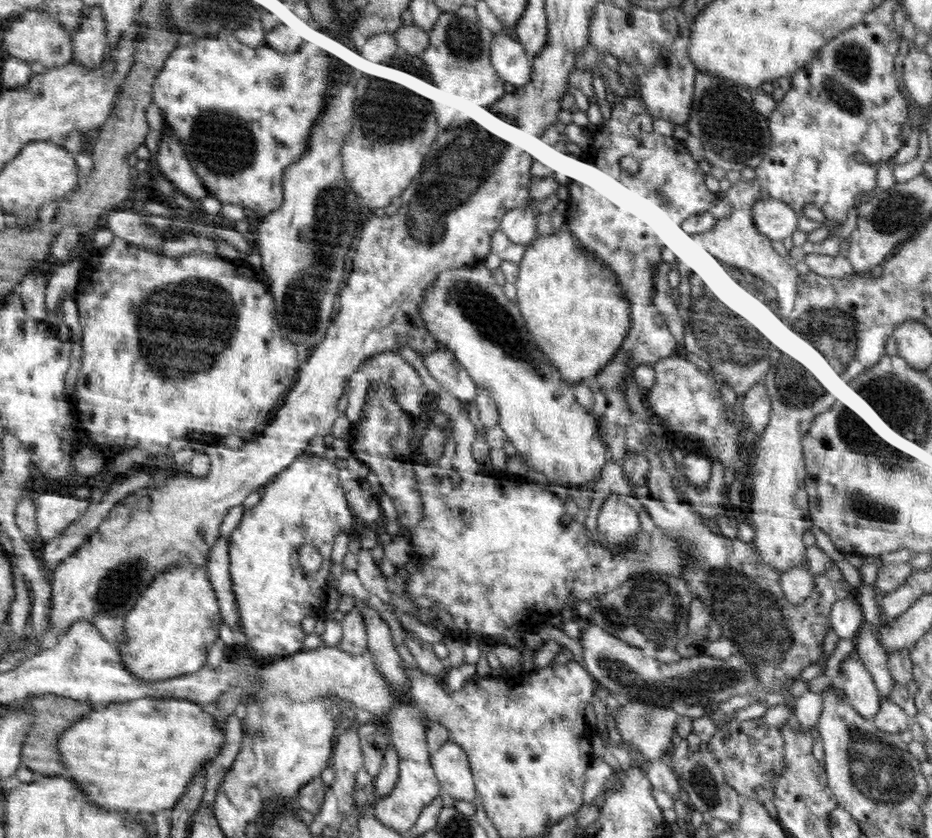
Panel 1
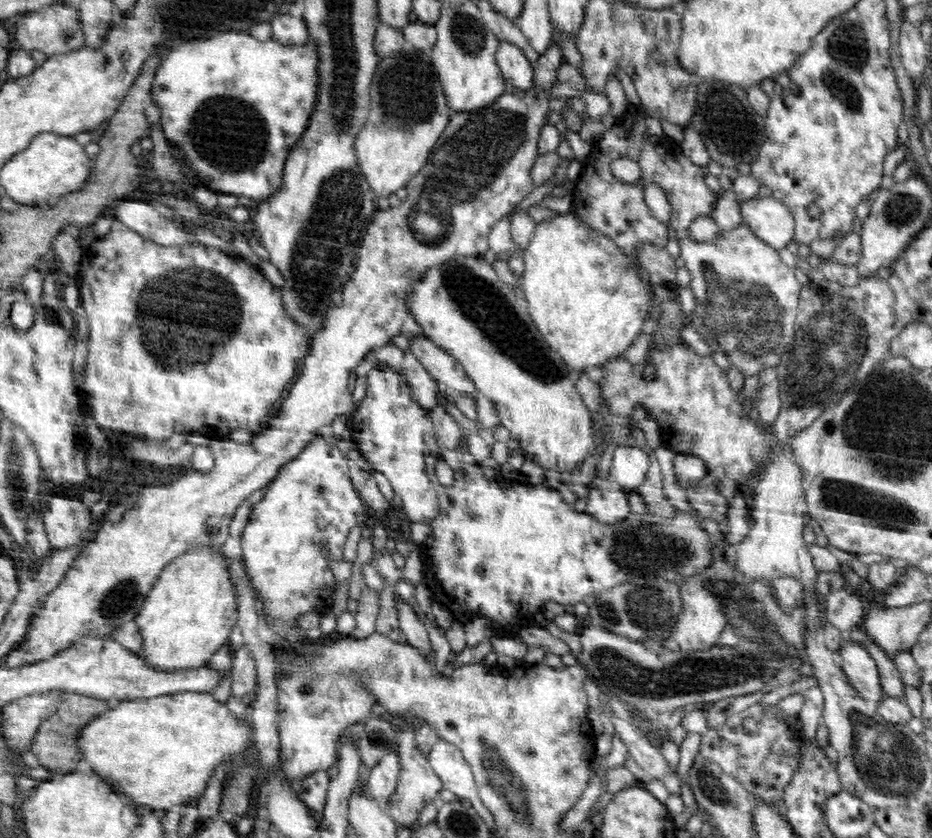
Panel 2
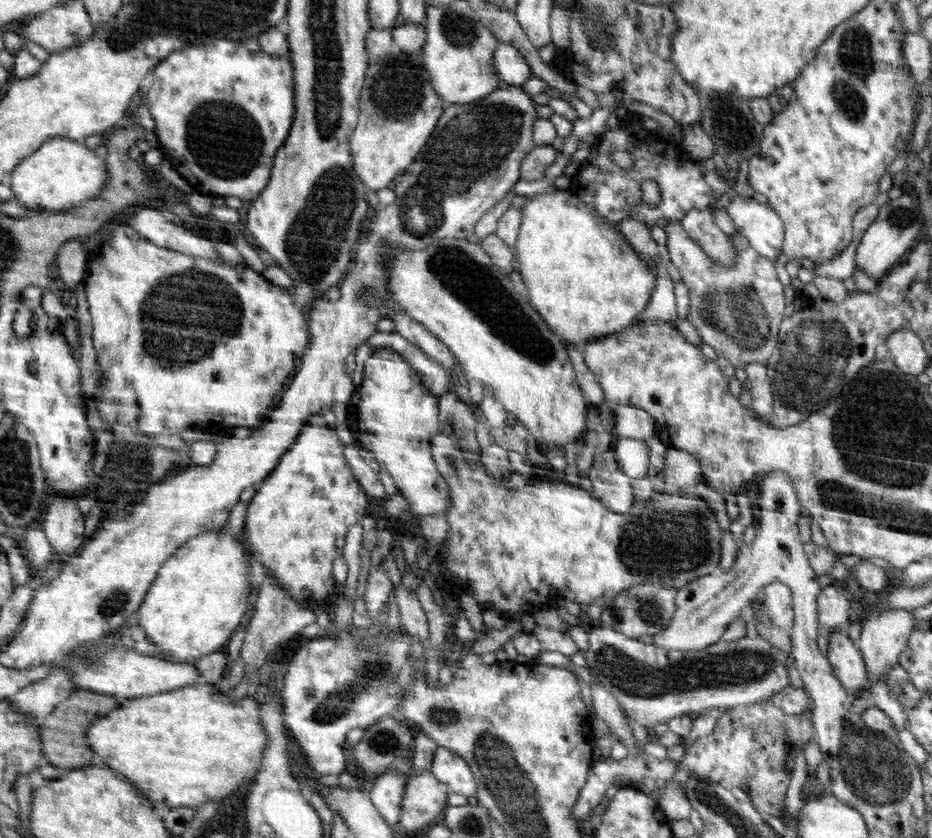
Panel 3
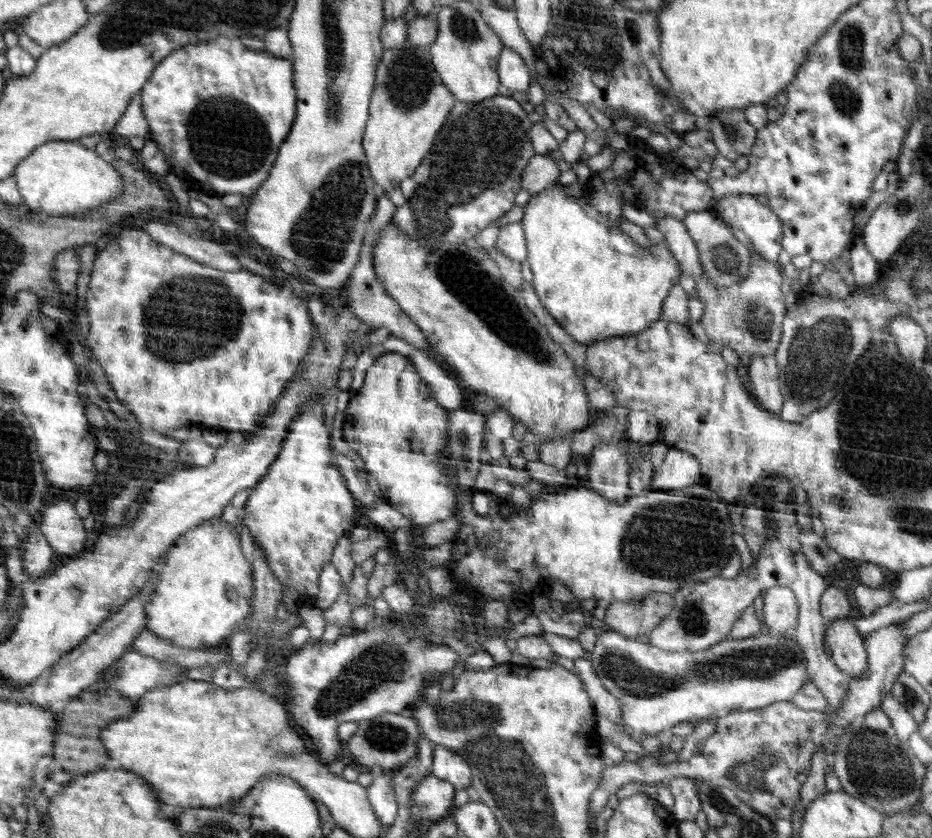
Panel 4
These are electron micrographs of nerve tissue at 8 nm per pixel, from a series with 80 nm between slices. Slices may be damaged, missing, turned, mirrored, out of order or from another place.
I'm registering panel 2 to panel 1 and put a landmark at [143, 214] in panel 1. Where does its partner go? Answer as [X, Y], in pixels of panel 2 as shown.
[145, 203]

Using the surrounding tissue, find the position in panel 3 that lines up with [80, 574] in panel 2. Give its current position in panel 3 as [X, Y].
[78, 570]

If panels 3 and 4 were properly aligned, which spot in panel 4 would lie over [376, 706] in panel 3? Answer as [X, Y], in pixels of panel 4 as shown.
[374, 703]

